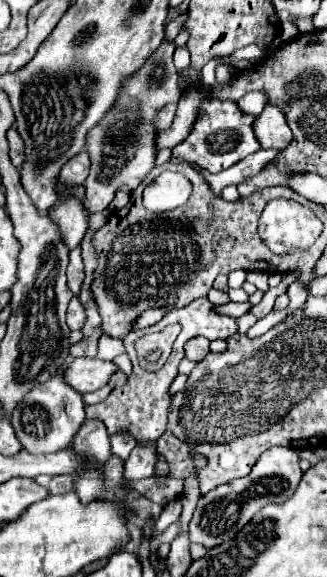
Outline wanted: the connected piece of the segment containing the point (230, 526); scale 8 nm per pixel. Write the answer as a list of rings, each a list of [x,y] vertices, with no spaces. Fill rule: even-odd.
[[[286,446],[268,448],[258,458],[258,462],[254,464],[254,468],[248,476],[236,478],[228,484],[214,488],[212,492],[200,496],[194,516],[190,520],[190,542],[198,542],[204,548],[214,548],[222,542],[232,540],[252,520],[252,516],[266,504],[286,502],[294,494],[294,490],[302,478],[302,470],[300,470],[298,462],[300,462],[300,458],[294,448],[286,448]]]

